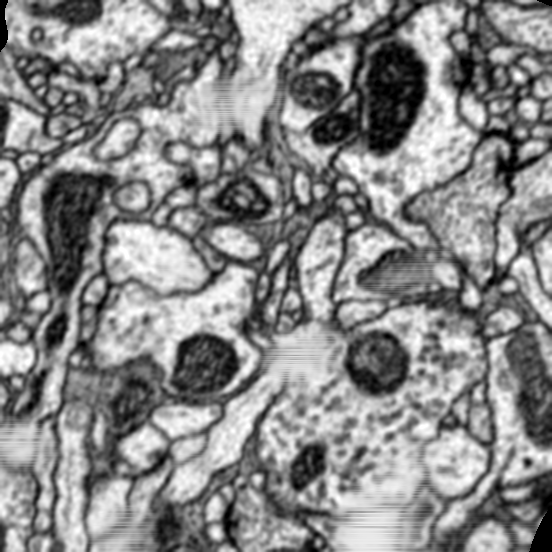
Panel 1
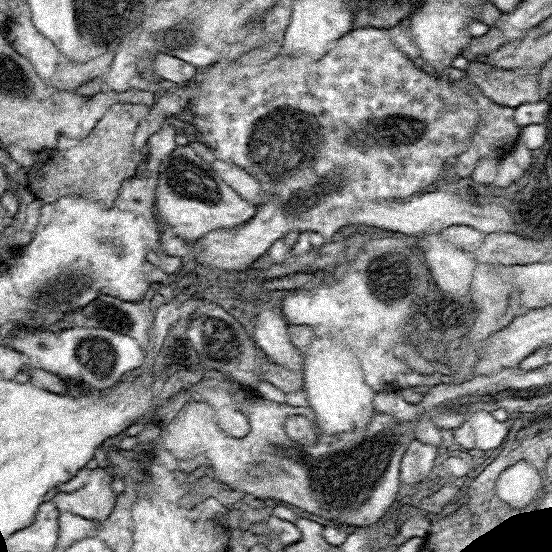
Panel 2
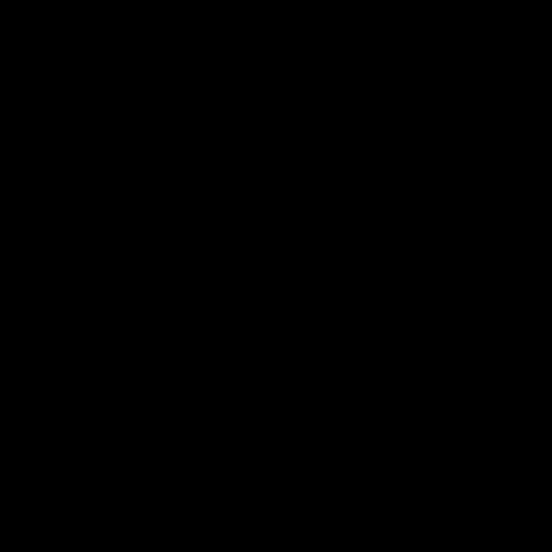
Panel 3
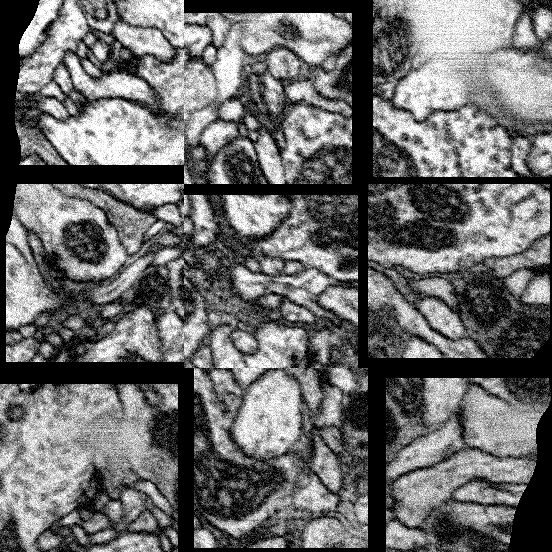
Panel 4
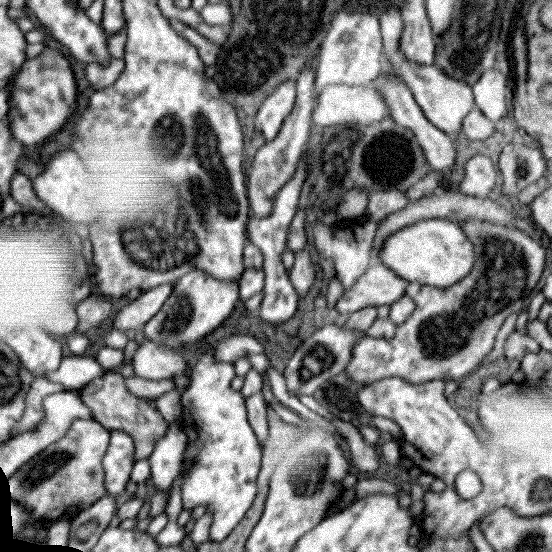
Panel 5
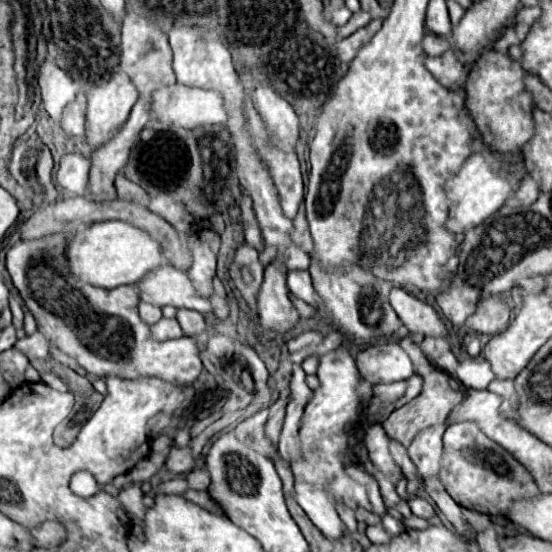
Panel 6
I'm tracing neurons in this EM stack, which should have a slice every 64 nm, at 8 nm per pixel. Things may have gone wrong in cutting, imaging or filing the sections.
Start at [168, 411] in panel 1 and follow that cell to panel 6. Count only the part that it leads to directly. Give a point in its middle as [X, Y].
[184, 107]

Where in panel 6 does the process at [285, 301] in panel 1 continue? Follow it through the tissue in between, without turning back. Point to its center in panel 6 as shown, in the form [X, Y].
[299, 285]

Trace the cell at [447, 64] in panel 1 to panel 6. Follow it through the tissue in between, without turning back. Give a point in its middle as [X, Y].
[330, 426]

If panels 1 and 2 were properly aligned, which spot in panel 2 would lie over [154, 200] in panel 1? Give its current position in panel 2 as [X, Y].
[292, 413]

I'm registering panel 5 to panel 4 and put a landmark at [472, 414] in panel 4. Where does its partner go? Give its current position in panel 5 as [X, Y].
[348, 68]

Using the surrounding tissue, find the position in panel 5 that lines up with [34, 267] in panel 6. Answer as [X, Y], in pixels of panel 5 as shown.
[517, 267]

